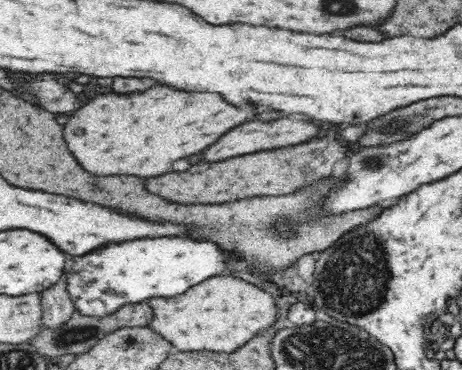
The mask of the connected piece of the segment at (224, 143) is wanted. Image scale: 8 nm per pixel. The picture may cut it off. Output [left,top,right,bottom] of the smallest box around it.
[204,118,322,162]

